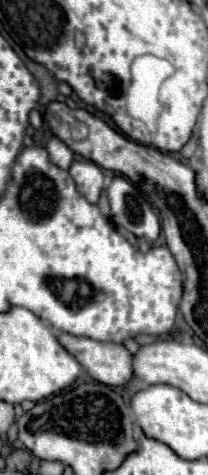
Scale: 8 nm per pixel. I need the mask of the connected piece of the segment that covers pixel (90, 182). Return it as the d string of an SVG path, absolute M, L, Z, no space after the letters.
M73 161L71 169L69 169L71 177L75 179L75 185L79 189L79 193L89 201L89 203L97 203L99 195L103 191L103 171L91 163L91 161Z

